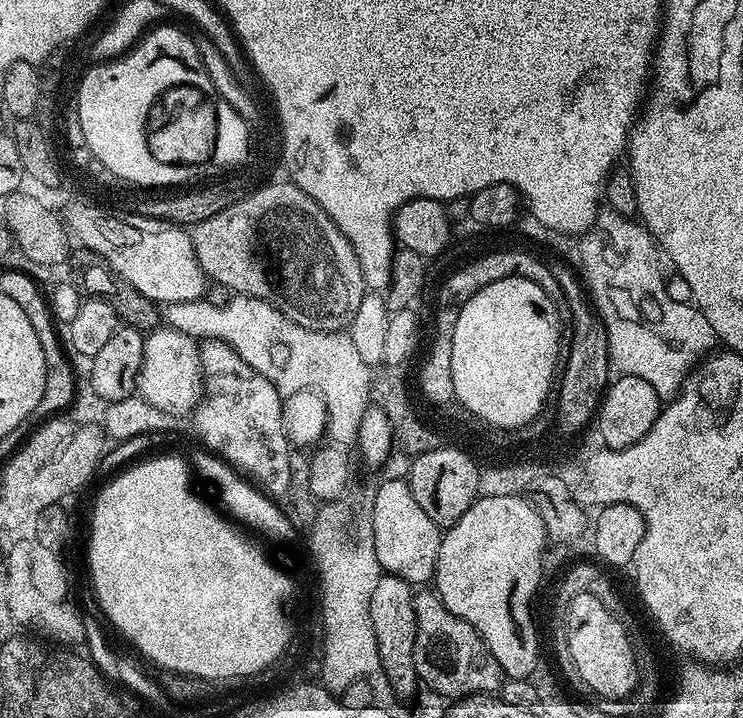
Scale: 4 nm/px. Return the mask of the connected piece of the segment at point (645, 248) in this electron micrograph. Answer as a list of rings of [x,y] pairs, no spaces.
[[[614,210],[601,211],[592,227],[579,237],[578,254],[582,283],[608,335],[608,358],[611,367],[619,375],[642,378],[642,382],[650,382],[650,386],[654,386],[654,390],[660,395],[661,401],[671,400],[680,391],[689,372],[713,351],[712,344],[717,343],[717,338],[710,322],[706,322],[699,308],[691,303],[683,304],[668,293],[664,276],[660,273],[662,256],[658,245],[647,228],[635,219],[619,216]]]

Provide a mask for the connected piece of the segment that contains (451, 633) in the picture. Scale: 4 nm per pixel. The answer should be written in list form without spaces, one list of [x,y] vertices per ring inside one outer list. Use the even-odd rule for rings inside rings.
[[[420,590],[415,593],[416,606],[416,637],[414,638],[414,666],[416,679],[421,685],[433,688],[440,696],[448,698],[463,698],[481,694],[499,693],[499,688],[506,683],[502,666],[490,654],[486,642],[472,629],[465,620],[456,616],[440,601],[440,597],[432,590]]]

